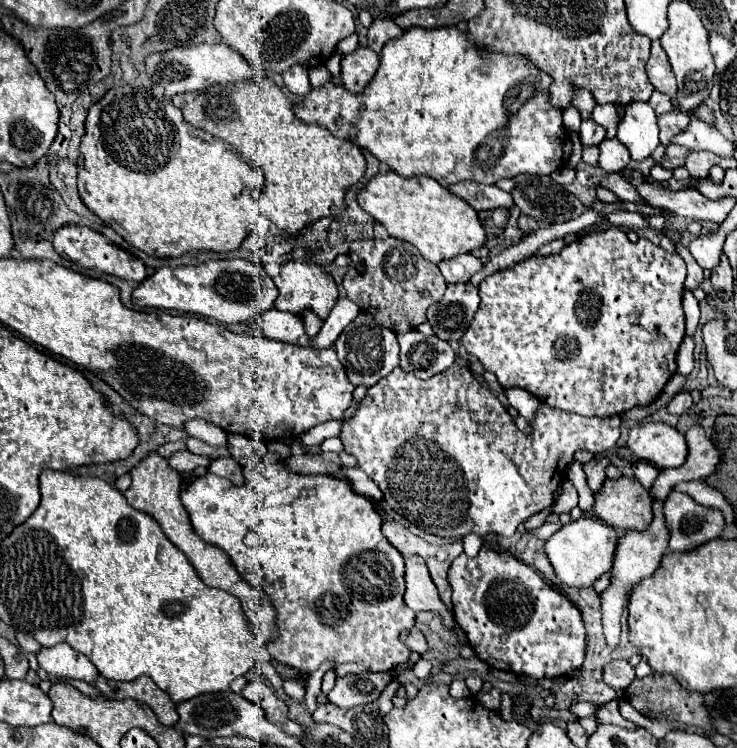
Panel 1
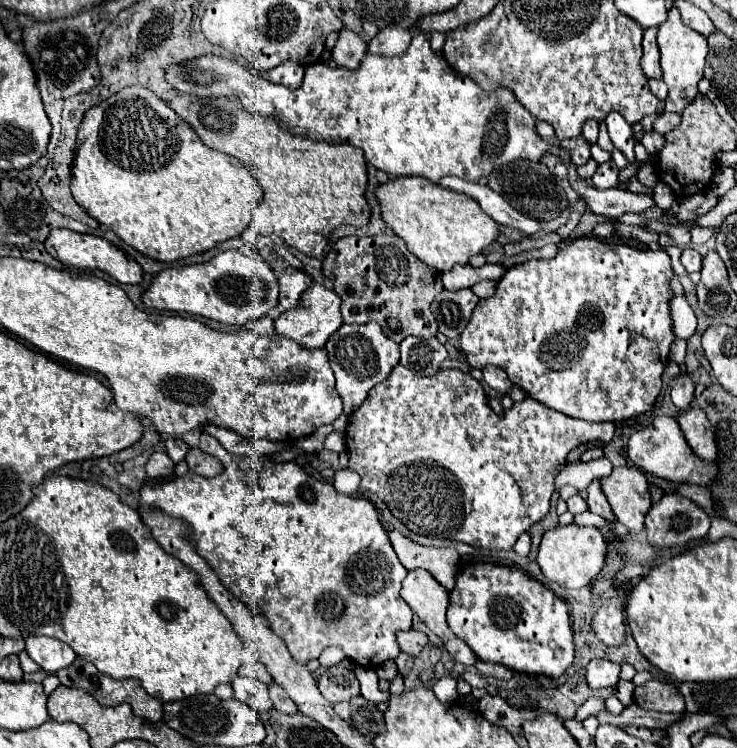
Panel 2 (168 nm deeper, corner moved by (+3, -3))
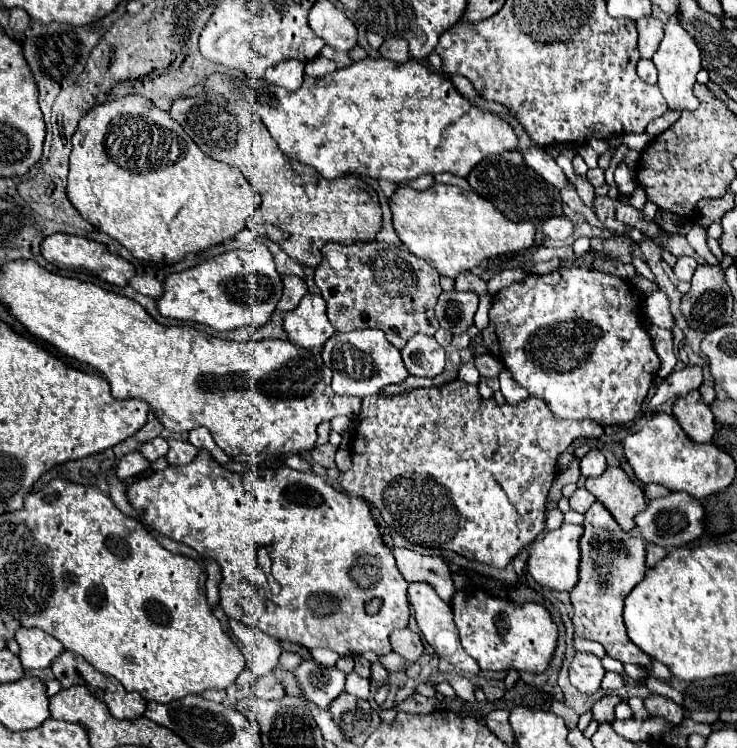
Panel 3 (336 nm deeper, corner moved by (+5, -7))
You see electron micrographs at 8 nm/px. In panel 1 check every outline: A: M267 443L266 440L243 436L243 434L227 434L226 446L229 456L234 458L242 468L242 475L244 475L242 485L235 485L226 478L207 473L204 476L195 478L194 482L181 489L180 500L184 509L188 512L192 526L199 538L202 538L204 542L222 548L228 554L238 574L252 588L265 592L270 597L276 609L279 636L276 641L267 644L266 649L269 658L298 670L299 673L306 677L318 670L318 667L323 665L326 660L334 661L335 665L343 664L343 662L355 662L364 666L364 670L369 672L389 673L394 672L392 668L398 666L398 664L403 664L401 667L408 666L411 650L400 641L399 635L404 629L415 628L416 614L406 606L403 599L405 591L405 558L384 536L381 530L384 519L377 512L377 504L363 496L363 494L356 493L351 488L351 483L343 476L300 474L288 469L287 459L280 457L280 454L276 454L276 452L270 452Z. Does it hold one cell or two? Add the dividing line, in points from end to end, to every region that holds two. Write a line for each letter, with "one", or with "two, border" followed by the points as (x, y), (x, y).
A: one

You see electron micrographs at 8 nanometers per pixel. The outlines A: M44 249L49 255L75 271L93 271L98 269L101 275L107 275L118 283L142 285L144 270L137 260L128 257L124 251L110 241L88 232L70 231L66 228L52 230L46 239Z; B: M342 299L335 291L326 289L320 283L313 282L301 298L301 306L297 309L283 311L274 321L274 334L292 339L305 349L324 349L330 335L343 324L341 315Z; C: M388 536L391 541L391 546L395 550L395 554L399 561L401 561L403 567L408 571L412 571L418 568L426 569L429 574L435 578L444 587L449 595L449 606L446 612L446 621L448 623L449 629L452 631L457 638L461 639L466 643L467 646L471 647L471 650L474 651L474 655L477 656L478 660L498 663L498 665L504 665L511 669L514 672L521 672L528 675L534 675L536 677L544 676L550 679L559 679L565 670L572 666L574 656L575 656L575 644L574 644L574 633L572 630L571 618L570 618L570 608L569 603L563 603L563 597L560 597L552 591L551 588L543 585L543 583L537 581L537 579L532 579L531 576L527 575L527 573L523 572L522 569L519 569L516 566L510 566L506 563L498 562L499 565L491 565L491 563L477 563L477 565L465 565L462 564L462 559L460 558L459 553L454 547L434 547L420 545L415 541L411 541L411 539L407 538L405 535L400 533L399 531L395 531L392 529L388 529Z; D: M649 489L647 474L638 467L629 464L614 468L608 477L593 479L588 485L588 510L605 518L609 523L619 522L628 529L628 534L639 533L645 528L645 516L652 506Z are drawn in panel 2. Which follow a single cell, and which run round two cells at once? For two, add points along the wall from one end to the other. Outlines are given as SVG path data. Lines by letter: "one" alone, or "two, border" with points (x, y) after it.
A: one
B: one
C: two, border (461, 563), (457, 569), (455, 581), (450, 592)
D: two, border (600, 478), (601, 490), (615, 520)

